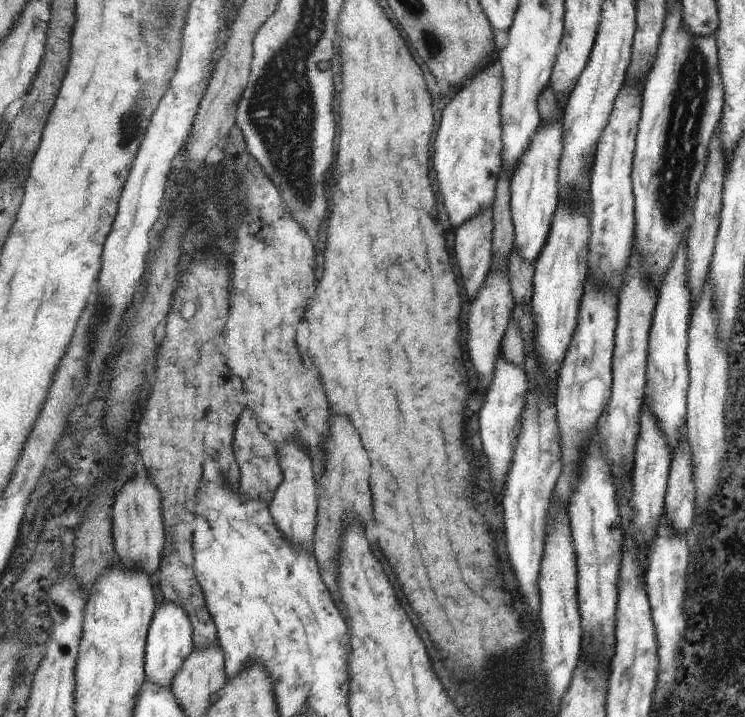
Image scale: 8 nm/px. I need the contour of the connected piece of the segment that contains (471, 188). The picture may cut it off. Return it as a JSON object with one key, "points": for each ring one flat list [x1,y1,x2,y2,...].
{"points":[[478,72,472,80,460,87,454,100,444,108,442,122,434,140,434,168,438,174,438,184,442,190,444,208,448,210,454,226,460,226,486,207,491,208,496,198,497,180,503,168,503,124,501,107,503,102,503,80,486,72]]}

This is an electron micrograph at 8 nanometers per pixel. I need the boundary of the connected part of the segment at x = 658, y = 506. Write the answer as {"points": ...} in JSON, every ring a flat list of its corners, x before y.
{"points":[[644,403,640,416,640,436,638,436,636,442,636,462,631,472,633,516,629,529,635,540,638,540,638,548,644,546,644,542,649,547,649,542,657,531,657,524,665,515,665,492,668,490,671,456,672,452,667,436,663,433,653,412]]}

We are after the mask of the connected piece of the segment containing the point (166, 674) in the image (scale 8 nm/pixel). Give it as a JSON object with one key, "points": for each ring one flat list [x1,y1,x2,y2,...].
{"points":[[166,601,165,605,157,610,157,618,154,619,153,626,149,632,149,646,147,648,147,675,149,676,149,680,156,684,156,686,167,689,173,688,175,679,185,667,185,664,190,656,193,655,196,648,194,627,189,613,181,606]]}

